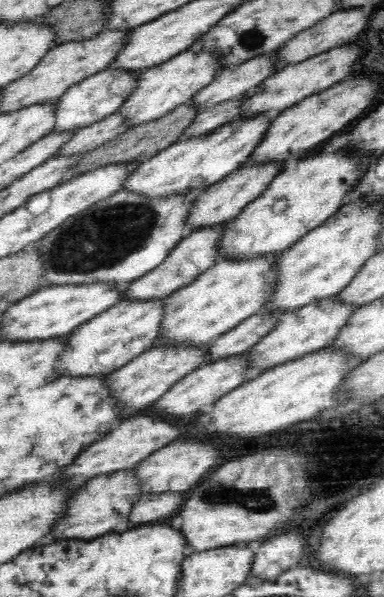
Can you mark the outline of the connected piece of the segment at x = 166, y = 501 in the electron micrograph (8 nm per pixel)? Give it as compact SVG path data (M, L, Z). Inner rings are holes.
M160 493L160 494L140 494L139 499L134 502L131 512L128 512L126 522L132 528L136 524L148 524L160 518L166 518L168 514L172 514L178 504L182 502L183 495L181 493Z

